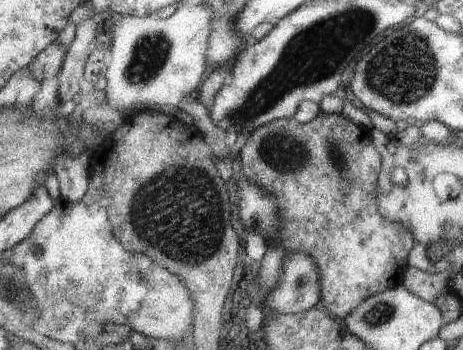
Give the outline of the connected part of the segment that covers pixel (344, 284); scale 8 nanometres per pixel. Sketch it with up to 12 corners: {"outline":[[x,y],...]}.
{"outline":[[341,113],[250,133],[276,200],[343,319],[400,285],[414,239],[373,195],[382,158]]}

